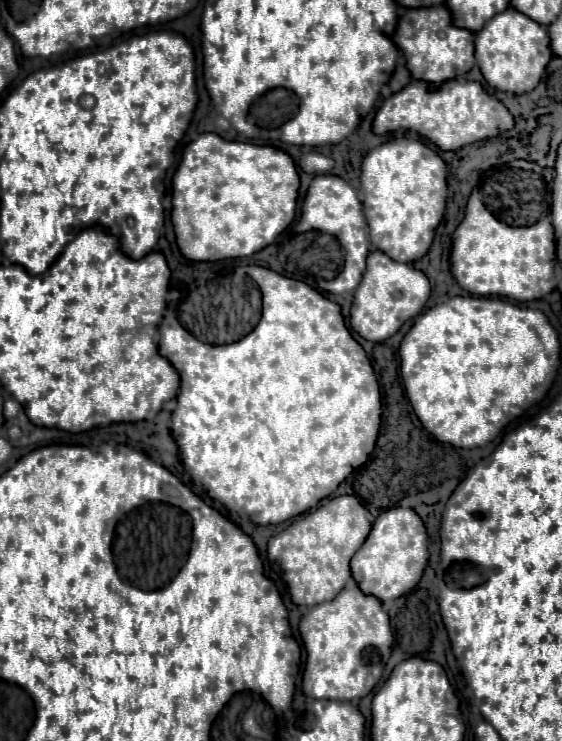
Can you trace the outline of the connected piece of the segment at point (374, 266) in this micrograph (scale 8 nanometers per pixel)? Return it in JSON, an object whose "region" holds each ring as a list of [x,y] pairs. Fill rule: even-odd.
{"region":[[[372,251],[368,255],[366,273],[354,293],[354,307],[350,311],[352,329],[374,343],[380,343],[392,337],[402,323],[416,317],[430,297],[430,281],[428,277],[408,263],[398,263],[382,251]]]}

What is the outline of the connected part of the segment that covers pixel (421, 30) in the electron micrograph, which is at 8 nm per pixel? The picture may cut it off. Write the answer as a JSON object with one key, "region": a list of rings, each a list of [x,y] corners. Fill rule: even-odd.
{"region":[[[446,5],[408,9],[398,21],[394,43],[404,51],[412,77],[428,81],[430,89],[438,87],[440,83],[452,77],[460,77],[474,67],[474,33],[456,27],[452,13],[450,9],[446,9]],[[452,63],[454,63],[454,75],[452,75]]]}

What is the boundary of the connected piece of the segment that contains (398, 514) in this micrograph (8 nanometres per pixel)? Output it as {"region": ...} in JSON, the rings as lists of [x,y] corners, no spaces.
{"region":[[[394,507],[382,513],[364,541],[364,545],[352,557],[352,575],[358,587],[366,595],[374,595],[380,601],[396,599],[408,591],[412,591],[428,563],[428,533],[414,509]]]}

